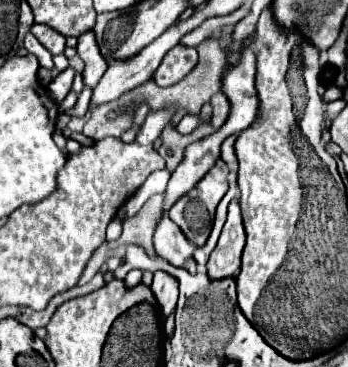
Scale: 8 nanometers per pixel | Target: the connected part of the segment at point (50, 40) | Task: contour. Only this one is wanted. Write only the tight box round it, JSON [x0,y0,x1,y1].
[31,25,65,55]

